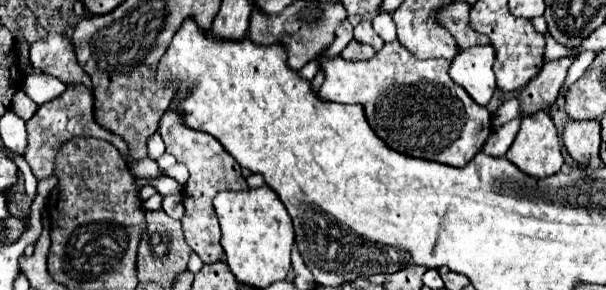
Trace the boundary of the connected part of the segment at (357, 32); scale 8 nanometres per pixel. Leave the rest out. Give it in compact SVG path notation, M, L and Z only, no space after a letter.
M368 20L360 22L360 24L354 28L354 38L356 38L358 42L366 42L366 44L370 44L374 50L380 50L380 48L384 46L384 42L382 42L380 36L372 30L372 24L370 24Z

